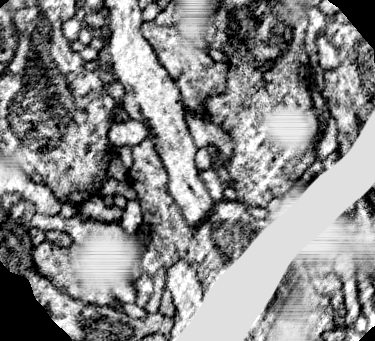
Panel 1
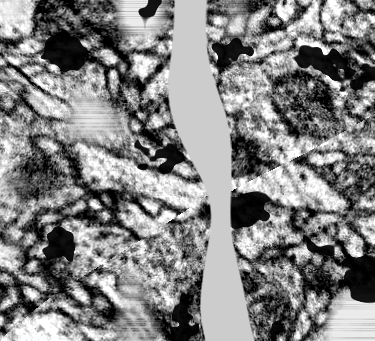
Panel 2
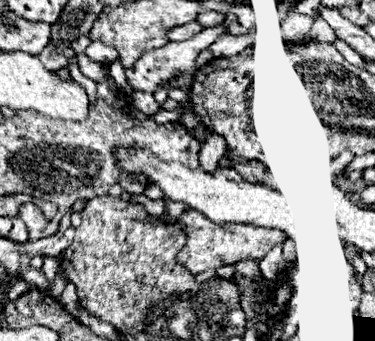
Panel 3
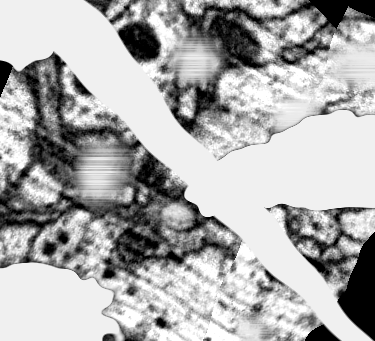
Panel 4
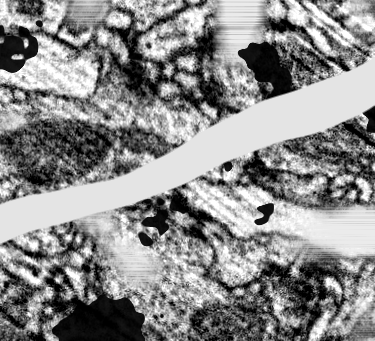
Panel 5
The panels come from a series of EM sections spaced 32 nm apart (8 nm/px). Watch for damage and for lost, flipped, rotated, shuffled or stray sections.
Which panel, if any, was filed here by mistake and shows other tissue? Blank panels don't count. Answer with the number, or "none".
4

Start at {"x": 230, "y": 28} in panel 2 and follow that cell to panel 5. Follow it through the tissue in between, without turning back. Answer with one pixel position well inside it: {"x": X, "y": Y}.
{"x": 185, "y": 31}

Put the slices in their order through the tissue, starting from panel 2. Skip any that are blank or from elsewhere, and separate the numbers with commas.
2, 1, 3, 5

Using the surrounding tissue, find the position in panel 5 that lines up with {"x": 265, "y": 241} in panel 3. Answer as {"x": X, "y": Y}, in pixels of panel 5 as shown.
{"x": 290, "y": 251}

